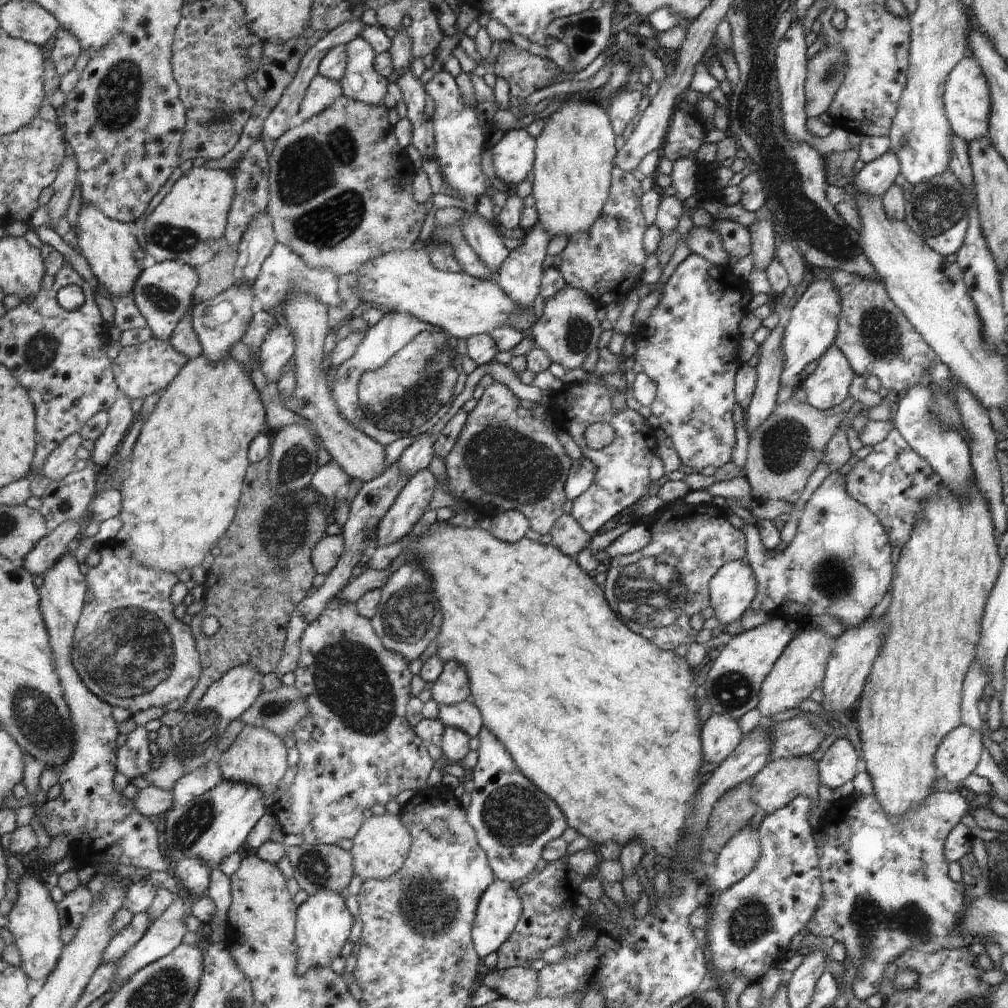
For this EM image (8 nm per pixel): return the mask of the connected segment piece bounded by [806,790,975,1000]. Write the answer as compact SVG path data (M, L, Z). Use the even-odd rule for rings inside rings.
M934 790L922 805L905 815L902 823L894 825L873 795L857 791L854 794L855 805L848 810L848 818L844 818L840 826L840 830L846 826L848 830L832 834L832 820L828 822L828 828L824 826L824 830L819 830L824 832L824 836L830 834L830 844L824 846L830 848L830 852L824 850L822 856L817 856L822 894L810 922L806 924L806 931L816 936L832 936L844 944L845 958L851 960L857 970L849 986L858 1000L865 1000L879 992L886 967L904 953L918 951L932 954L944 949L969 947L975 942L964 929L958 933L965 909L964 884L955 883L948 877L949 862L943 849L946 837L960 823L960 818L971 811L971 807L958 790ZM852 830L862 830L862 838L846 836Z

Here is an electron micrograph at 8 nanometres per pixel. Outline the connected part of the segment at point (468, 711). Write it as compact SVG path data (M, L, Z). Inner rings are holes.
M472 700L453 705L439 705L439 717L447 727L462 729L471 738L480 736L485 727L483 712Z

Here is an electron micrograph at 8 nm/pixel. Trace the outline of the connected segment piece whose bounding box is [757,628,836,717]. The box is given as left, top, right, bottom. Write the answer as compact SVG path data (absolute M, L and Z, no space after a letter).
M802 628L786 646L782 656L774 663L773 669L768 673L762 683L761 694L757 708L762 717L770 713L782 712L798 705L812 694L818 686L822 686L830 658L830 640L833 637L819 628Z

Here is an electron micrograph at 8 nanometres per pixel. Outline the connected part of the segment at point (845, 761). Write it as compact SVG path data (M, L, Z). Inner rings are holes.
M847 738L836 739L817 762L821 784L838 788L852 780L861 769L861 755Z

